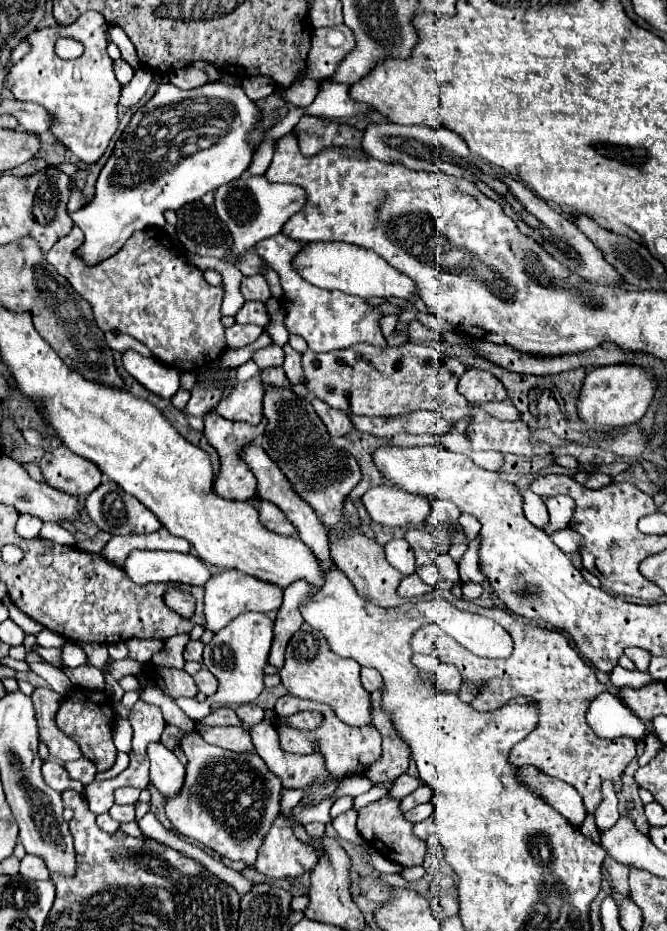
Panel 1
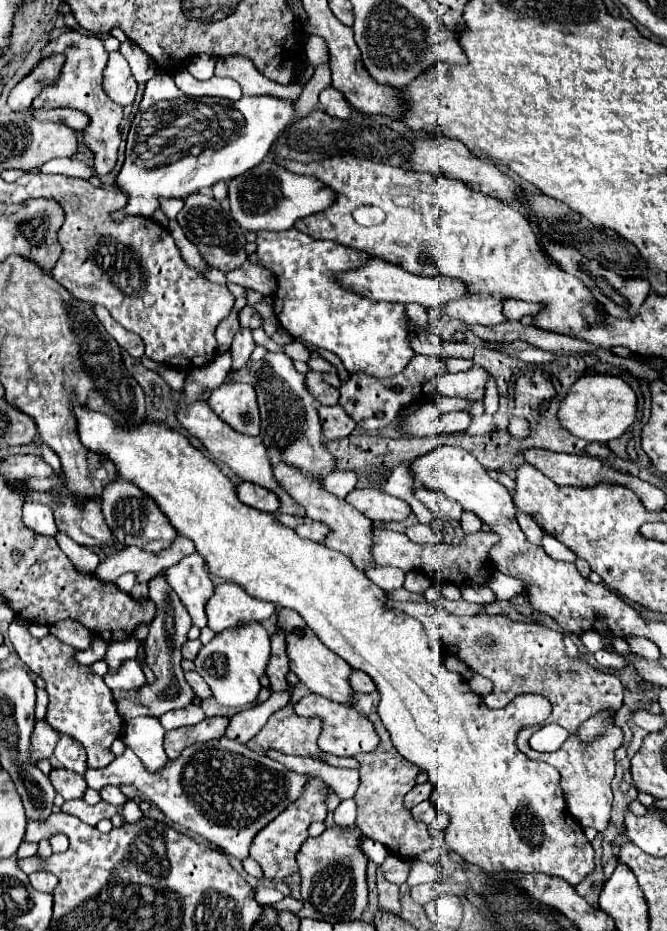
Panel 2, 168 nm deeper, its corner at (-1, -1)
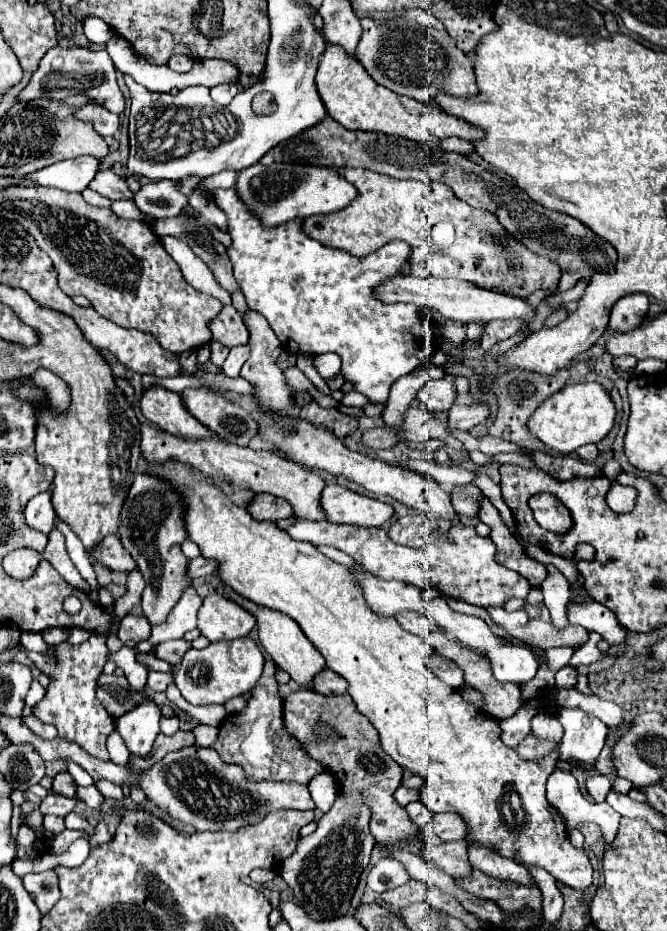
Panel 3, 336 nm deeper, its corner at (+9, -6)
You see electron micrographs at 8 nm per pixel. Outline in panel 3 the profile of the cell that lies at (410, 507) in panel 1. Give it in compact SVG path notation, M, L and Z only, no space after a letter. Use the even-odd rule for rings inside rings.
M327 486L321 494L321 506L335 524L383 526L393 516L393 508L375 498L351 492L345 486Z

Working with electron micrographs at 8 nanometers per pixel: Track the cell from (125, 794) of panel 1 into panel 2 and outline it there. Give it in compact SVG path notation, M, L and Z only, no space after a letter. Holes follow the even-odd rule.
M103 787L103 789L99 791L99 795L101 795L103 801L107 801L107 803L111 803L111 805L123 805L123 803L127 801L127 797L121 793L119 787Z

